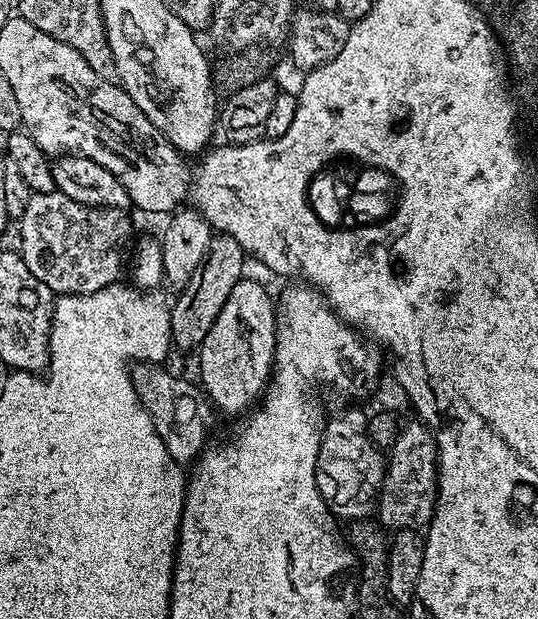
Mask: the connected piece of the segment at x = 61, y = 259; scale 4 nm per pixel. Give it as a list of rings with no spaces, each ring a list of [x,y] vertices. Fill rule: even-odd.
[[[58,190],[49,192],[48,194],[32,194],[29,205],[25,208],[22,218],[18,219],[19,226],[19,246],[25,264],[29,268],[29,272],[33,272],[33,276],[37,276],[37,280],[41,280],[41,284],[49,284],[49,288],[54,290],[56,295],[64,294],[88,294],[89,292],[97,292],[101,288],[111,286],[113,283],[120,281],[121,275],[125,270],[125,254],[123,258],[123,249],[132,241],[131,238],[131,222],[127,219],[128,215],[122,210],[100,210],[97,206],[86,206],[85,204],[77,204],[77,200],[69,200],[69,196],[59,193]]]

